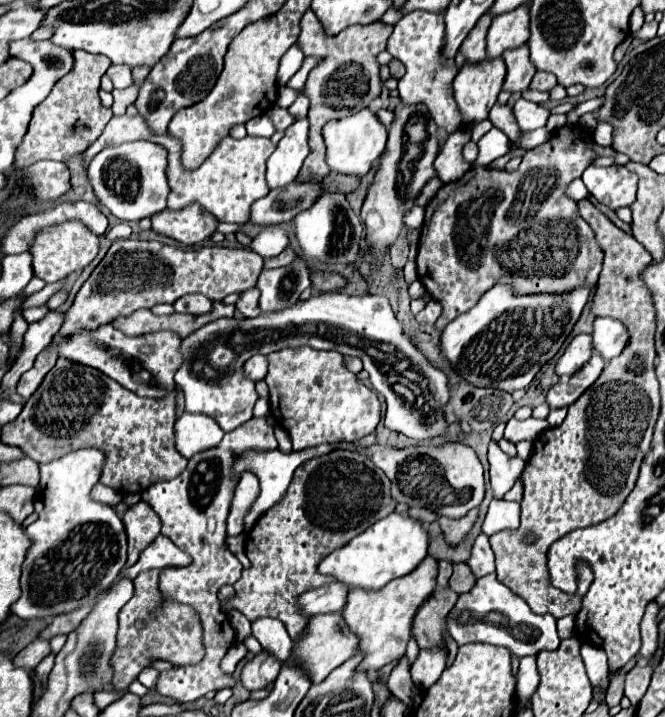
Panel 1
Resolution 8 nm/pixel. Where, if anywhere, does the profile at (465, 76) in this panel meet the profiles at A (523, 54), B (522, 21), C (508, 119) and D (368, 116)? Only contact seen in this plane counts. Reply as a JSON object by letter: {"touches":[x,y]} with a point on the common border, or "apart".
{"A":{"touches":[506,71]},"B":{"touches":[494,58]},"C":{"touches":[490,110]},"D":"apart"}

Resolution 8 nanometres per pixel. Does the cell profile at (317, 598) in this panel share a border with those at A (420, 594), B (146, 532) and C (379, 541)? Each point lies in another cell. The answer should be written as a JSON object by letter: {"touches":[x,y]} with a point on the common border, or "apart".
{"A":{"touches":[346,599]},"B":"apart","C":{"touches":[343,582]}}

